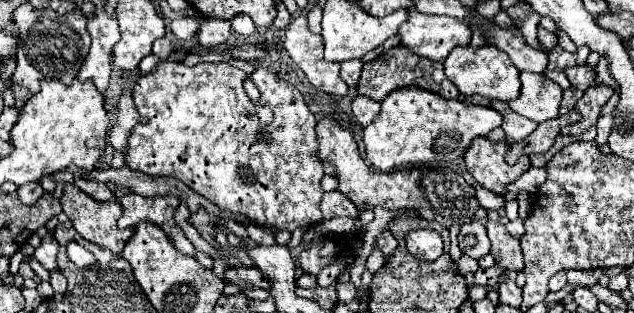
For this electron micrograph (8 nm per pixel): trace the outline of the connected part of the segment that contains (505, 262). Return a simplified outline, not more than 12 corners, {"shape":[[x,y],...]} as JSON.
{"shape":[[500,221],[486,223],[490,253],[502,269],[522,271],[522,251]]}

